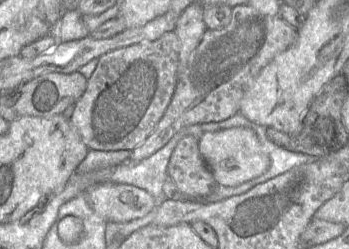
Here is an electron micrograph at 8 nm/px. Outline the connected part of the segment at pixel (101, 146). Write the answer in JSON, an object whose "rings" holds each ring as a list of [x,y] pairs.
{"rings":[[[174,31],[156,40],[109,51],[98,58],[83,95],[74,104],[70,122],[91,150],[134,150],[153,132],[175,91],[179,40]]]}

